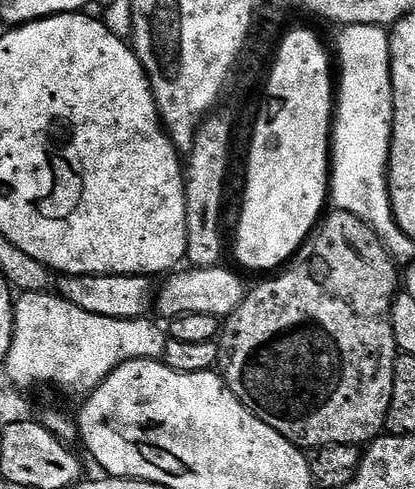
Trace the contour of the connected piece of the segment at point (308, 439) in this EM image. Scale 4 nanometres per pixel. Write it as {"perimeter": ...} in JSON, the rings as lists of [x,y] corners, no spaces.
{"perimeter":[[[339,210],[330,212],[313,228],[312,235],[297,250],[287,267],[276,274],[281,274],[281,276],[273,275],[268,278],[273,278],[273,280],[258,285],[253,292],[251,289],[245,295],[242,303],[223,321],[222,331],[218,337],[220,346],[218,368],[224,377],[224,381],[228,383],[228,389],[259,420],[266,422],[266,426],[278,430],[278,434],[282,434],[291,444],[295,444],[304,450],[321,448],[331,444],[364,446],[377,439],[384,432],[386,414],[390,410],[390,398],[394,394],[394,362],[398,355],[398,349],[392,329],[392,301],[398,292],[398,287],[396,288],[398,265],[384,249],[384,245],[376,237],[376,233],[367,224],[363,224],[357,216]]]}

